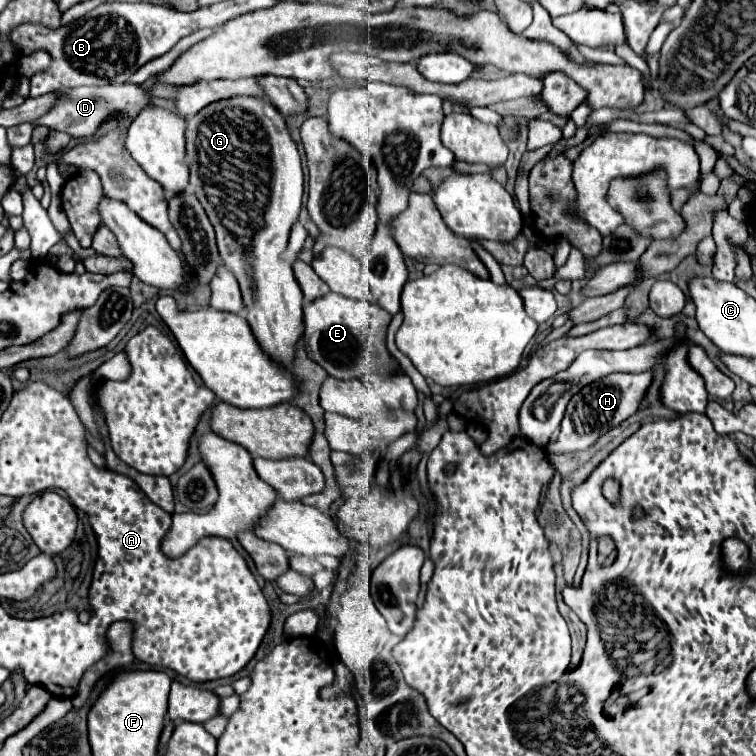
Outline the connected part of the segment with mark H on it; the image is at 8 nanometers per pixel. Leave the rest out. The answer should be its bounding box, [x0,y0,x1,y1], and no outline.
[556,371,652,453]

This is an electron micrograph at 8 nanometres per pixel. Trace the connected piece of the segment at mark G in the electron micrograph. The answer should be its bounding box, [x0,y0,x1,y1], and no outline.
[186,95,304,365]

